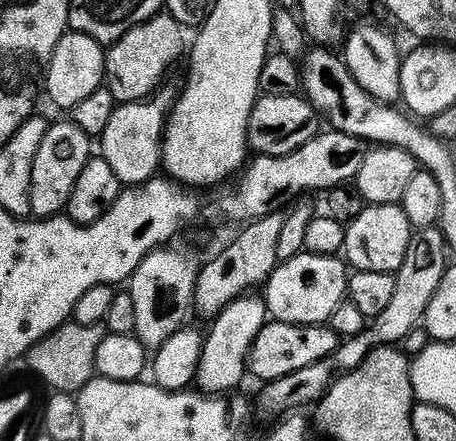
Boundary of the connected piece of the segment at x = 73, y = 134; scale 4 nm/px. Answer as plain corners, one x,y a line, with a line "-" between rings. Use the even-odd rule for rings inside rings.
64,117
56,123
50,122
47,134
35,152
35,161
31,161
31,185
29,186
29,215
47,219
51,215
62,214
69,206
71,189
75,189
75,181
83,170
83,165
91,158
89,151
91,137
73,123
69,117

